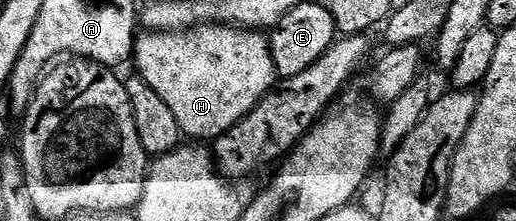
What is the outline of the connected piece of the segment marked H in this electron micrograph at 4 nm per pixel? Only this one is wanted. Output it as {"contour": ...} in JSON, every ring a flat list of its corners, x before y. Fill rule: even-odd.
{"contour":[[206,23,180,33,145,31,133,43,132,64,137,64,136,76,142,77,171,107,175,123,179,123,182,134,189,137,216,139,235,127,274,88,277,68,269,50,269,37,264,32,243,29,224,23]]}

